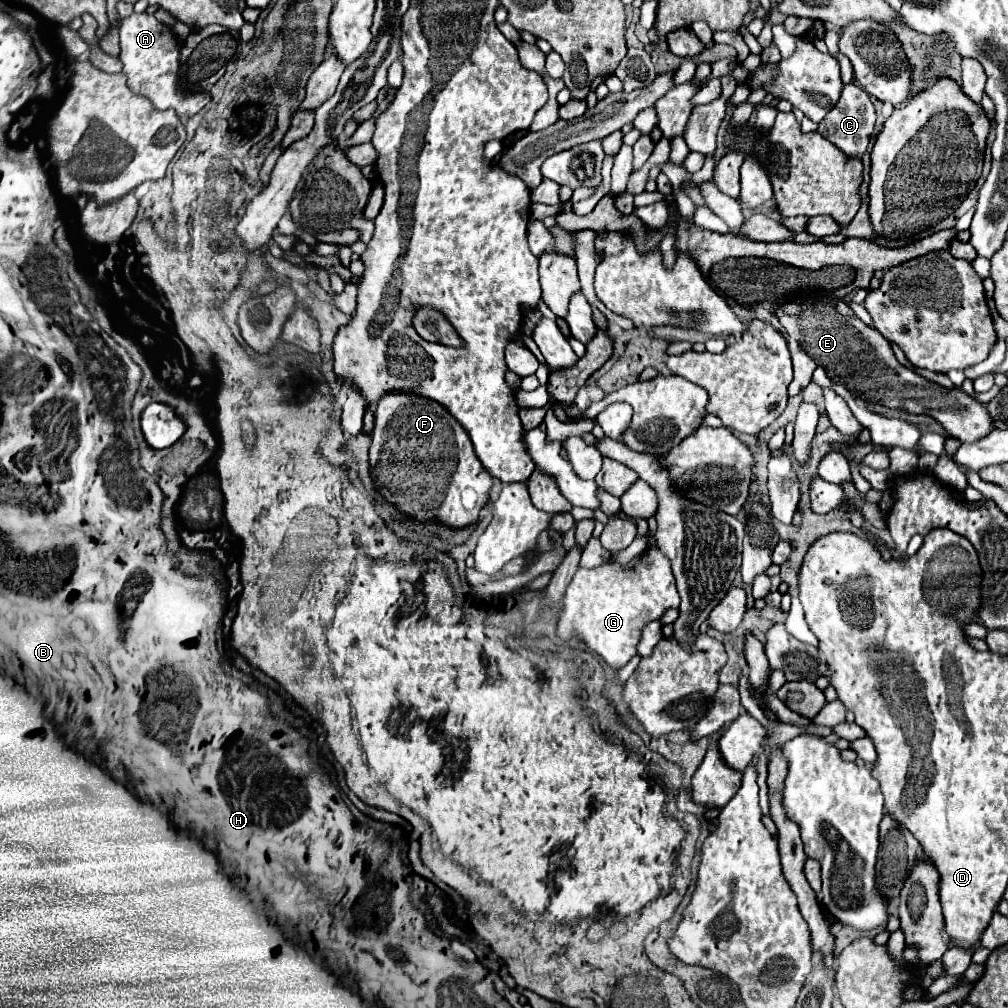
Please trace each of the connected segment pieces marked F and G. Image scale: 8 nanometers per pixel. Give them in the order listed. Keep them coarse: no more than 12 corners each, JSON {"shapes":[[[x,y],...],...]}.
{"shapes":[[[382,396],[374,490],[404,518],[478,522],[492,476],[440,404]],[[658,546],[578,568],[556,634],[610,668],[680,604]]]}

